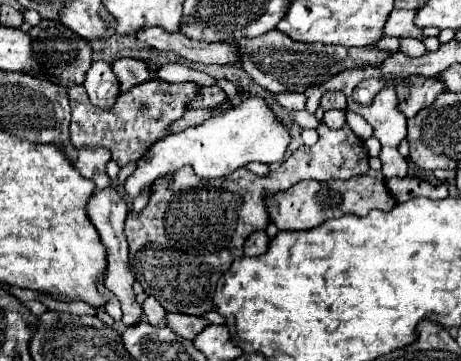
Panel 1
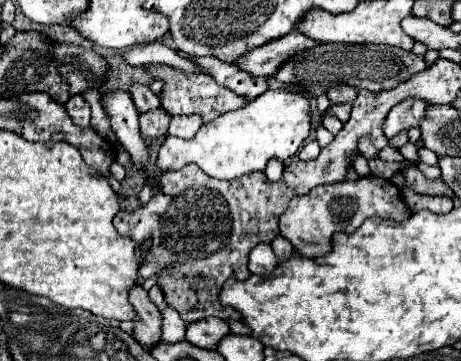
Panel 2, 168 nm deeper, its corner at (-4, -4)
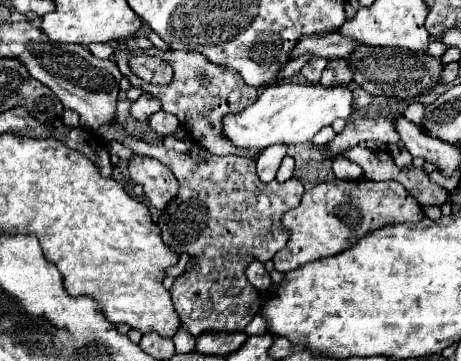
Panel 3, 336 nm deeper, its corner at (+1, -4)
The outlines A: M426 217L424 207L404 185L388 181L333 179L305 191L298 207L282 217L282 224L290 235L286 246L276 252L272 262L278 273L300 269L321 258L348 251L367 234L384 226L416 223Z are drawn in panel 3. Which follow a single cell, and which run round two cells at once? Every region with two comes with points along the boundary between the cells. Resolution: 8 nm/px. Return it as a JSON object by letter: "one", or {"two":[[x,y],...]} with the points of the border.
{"A":"one"}

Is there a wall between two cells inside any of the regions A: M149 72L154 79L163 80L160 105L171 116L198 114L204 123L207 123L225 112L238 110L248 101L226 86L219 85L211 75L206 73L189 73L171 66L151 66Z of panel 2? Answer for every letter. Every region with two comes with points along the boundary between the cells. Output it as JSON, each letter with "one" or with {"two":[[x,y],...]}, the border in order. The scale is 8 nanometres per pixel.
{"A":"one"}

